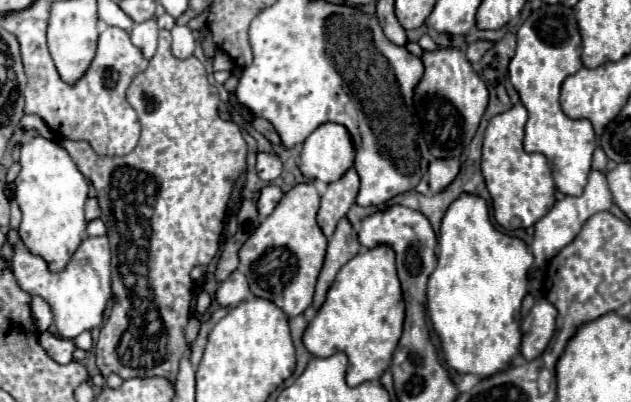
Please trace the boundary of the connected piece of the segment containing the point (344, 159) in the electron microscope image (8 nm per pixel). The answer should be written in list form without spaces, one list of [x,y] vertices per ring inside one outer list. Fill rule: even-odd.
[[[326,122],[304,140],[300,172],[306,178],[332,184],[340,180],[352,164],[354,144],[344,126]]]

